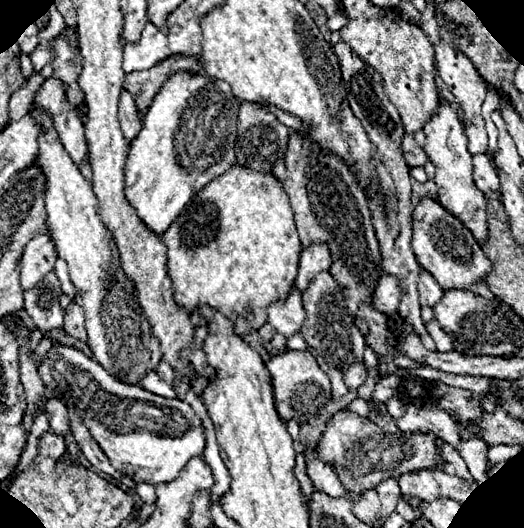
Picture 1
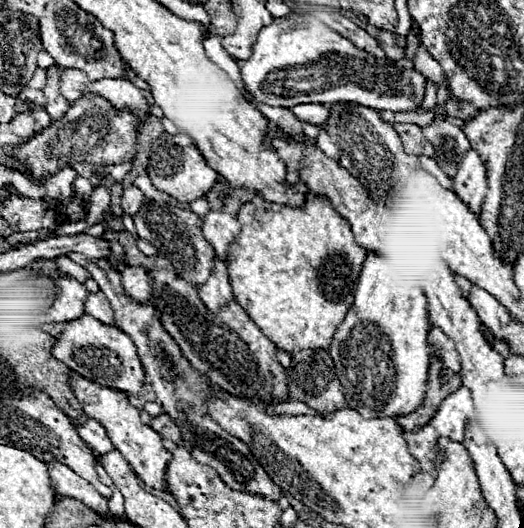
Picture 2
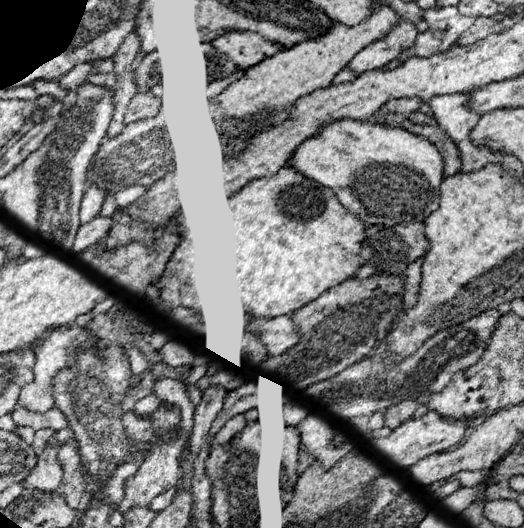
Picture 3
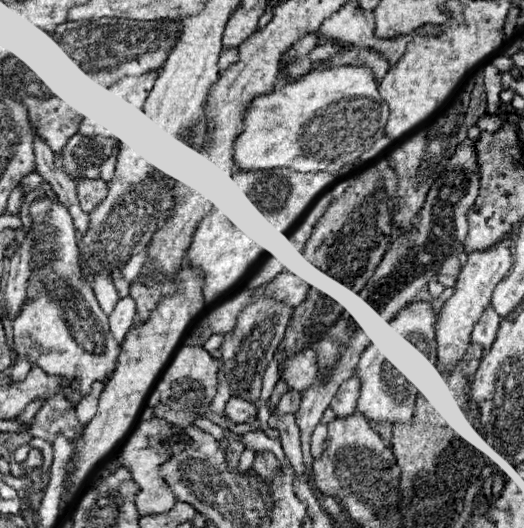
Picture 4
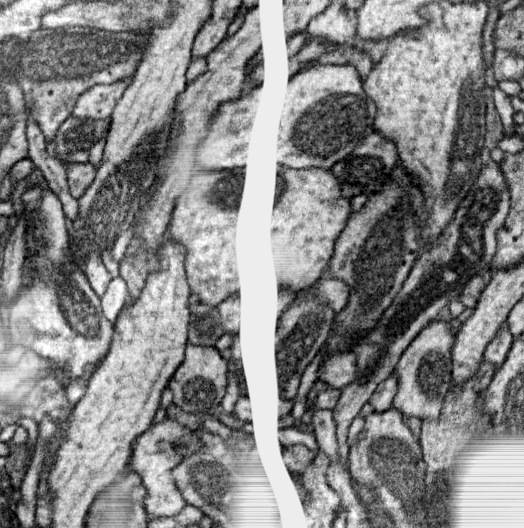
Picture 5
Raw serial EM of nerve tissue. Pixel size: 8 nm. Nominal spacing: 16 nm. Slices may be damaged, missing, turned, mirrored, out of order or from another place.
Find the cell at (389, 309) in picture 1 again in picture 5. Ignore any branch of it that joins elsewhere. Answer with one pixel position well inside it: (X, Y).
(339, 368)

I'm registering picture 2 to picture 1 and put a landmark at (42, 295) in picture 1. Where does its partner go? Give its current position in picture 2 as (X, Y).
(451, 149)

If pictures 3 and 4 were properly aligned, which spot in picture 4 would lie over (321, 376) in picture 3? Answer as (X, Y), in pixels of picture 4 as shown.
(359, 287)

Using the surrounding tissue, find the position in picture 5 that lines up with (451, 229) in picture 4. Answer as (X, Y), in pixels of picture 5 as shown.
(480, 247)

